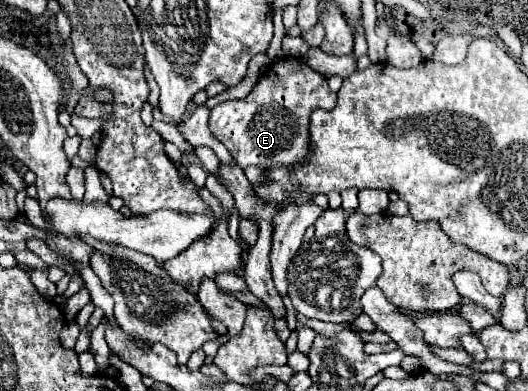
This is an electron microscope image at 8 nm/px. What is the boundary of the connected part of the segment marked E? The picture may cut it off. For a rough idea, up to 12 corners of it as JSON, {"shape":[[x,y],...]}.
{"shape":[[301,58],[271,64],[209,128],[241,168],[301,166],[335,100]]}

